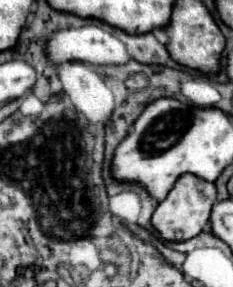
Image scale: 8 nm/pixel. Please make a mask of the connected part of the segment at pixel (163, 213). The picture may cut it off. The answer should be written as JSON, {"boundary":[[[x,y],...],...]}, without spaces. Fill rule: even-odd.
{"boundary":[[[186,173],[174,183],[168,197],[162,203],[158,203],[158,207],[156,207],[154,215],[152,215],[152,227],[160,233],[162,239],[166,239],[170,243],[188,241],[188,239],[196,237],[204,229],[214,203],[216,203],[214,183],[208,183],[204,179],[198,179],[196,175]]]}

